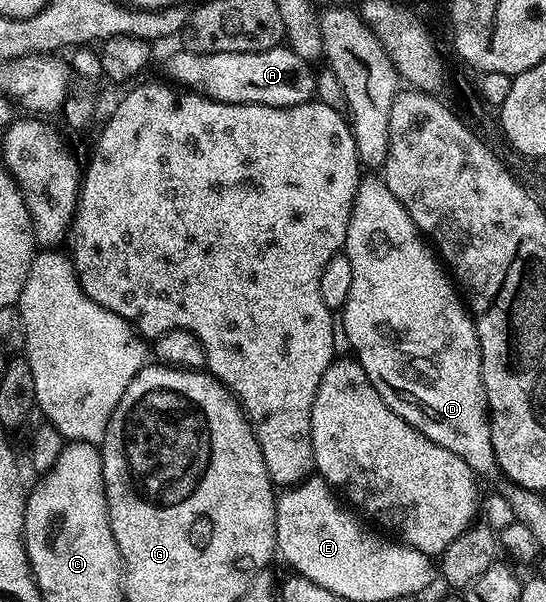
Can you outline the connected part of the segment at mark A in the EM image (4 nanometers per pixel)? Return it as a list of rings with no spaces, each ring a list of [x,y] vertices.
[[[279,45],[267,51],[256,53],[196,53],[189,49],[181,49],[170,59],[170,71],[176,75],[181,86],[207,95],[221,103],[251,103],[252,105],[268,105],[269,107],[295,107],[301,103],[309,103],[314,95],[314,71],[307,60],[298,56],[290,46]]]

